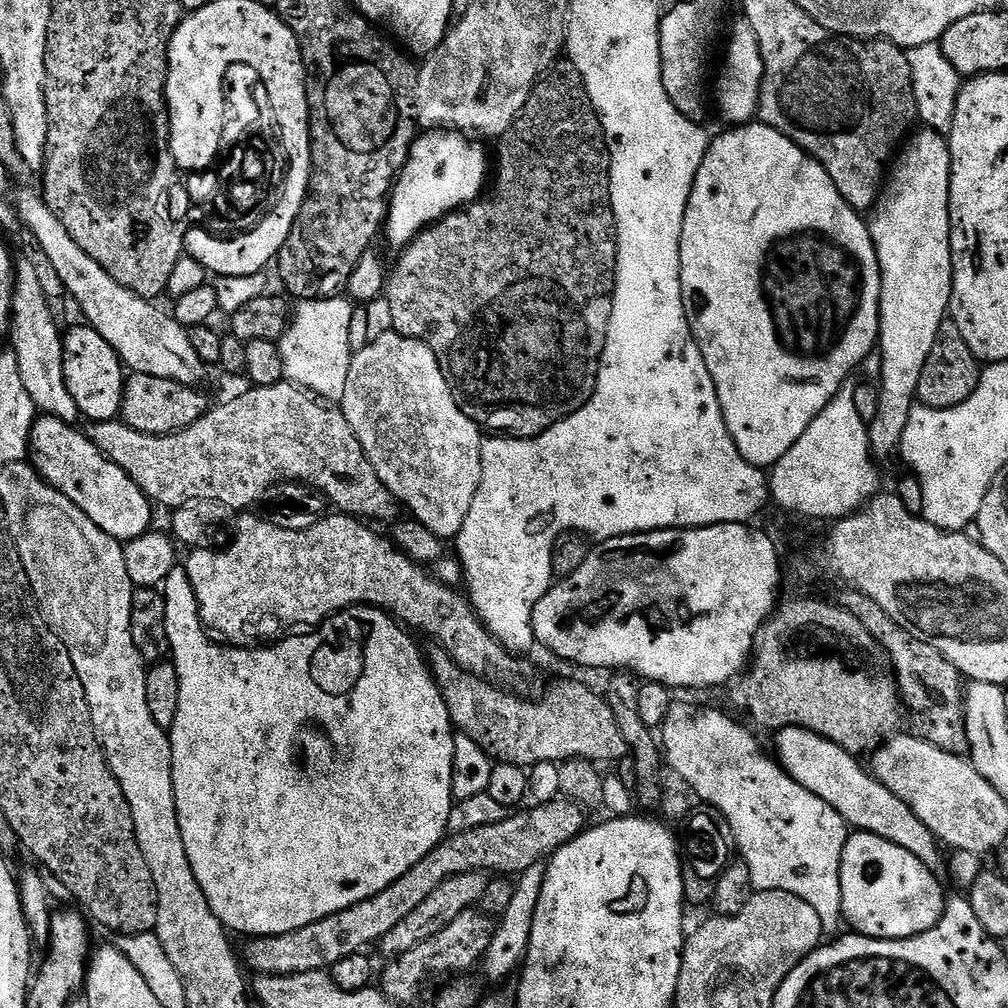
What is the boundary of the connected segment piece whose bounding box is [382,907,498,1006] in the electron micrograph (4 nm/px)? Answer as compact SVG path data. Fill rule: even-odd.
M479 907L467 909L459 914L458 918L446 926L441 933L427 938L422 946L414 946L406 954L395 957L388 969L383 969L384 985L382 991L389 996L397 1006L412 1004L420 996L420 984L427 982L431 976L448 976L444 978L456 978L461 974L468 974L476 963L478 965L485 959L494 940L497 929L497 921L481 912Z

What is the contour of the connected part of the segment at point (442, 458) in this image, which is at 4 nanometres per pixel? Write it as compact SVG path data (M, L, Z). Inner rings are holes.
M393 330L357 351L352 357L342 411L366 458L370 458L374 474L382 478L386 490L390 490L403 507L405 504L412 511L409 512L411 519L422 522L422 526L439 540L448 542L455 538L462 530L480 489L485 437L480 425L464 413L444 365L427 340L416 340Z

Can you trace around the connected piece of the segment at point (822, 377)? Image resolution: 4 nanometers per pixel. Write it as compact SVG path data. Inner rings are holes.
M749 122L727 130L729 132L722 133L717 140L715 137L709 143L708 153L692 187L682 226L680 277L685 301L691 308L694 335L714 378L730 434L736 439L740 453L753 466L768 470L788 453L790 446L794 446L802 434L806 434L810 422L814 422L814 418L818 418L824 407L849 383L848 375L874 352L882 331L884 279L880 276L880 258L876 253L876 242L872 239L869 221L848 204L828 171L812 155L769 124Z

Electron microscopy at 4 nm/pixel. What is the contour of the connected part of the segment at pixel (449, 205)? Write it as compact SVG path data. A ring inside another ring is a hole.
M428 130L413 144L388 205L386 236L388 232L388 240L396 250L407 248L421 232L449 212L467 208L485 195L490 164L488 168L488 156L480 144L483 143L473 142L465 133L455 130Z

